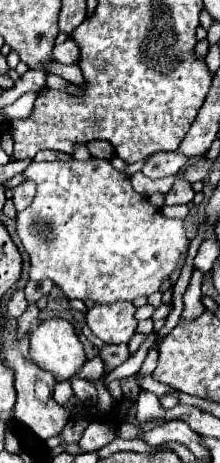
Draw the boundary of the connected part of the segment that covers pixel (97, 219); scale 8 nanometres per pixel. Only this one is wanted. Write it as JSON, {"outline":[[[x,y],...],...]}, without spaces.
{"outline":[[[92,158],[92,162],[76,162],[76,160],[70,160],[70,162],[32,162],[22,174],[24,174],[26,180],[36,182],[34,204],[30,204],[26,210],[18,212],[18,216],[16,216],[16,234],[18,234],[24,250],[30,256],[30,280],[46,280],[48,278],[70,300],[80,298],[80,300],[94,300],[98,304],[112,304],[112,302],[120,302],[120,300],[130,300],[132,302],[136,296],[150,296],[150,294],[160,290],[164,280],[168,280],[174,272],[180,270],[182,254],[188,250],[188,244],[190,244],[188,238],[186,238],[186,228],[184,228],[182,220],[180,218],[166,218],[156,206],[150,204],[148,198],[134,192],[132,184],[130,184],[130,178],[126,174],[118,172],[110,164],[110,160]]]}

